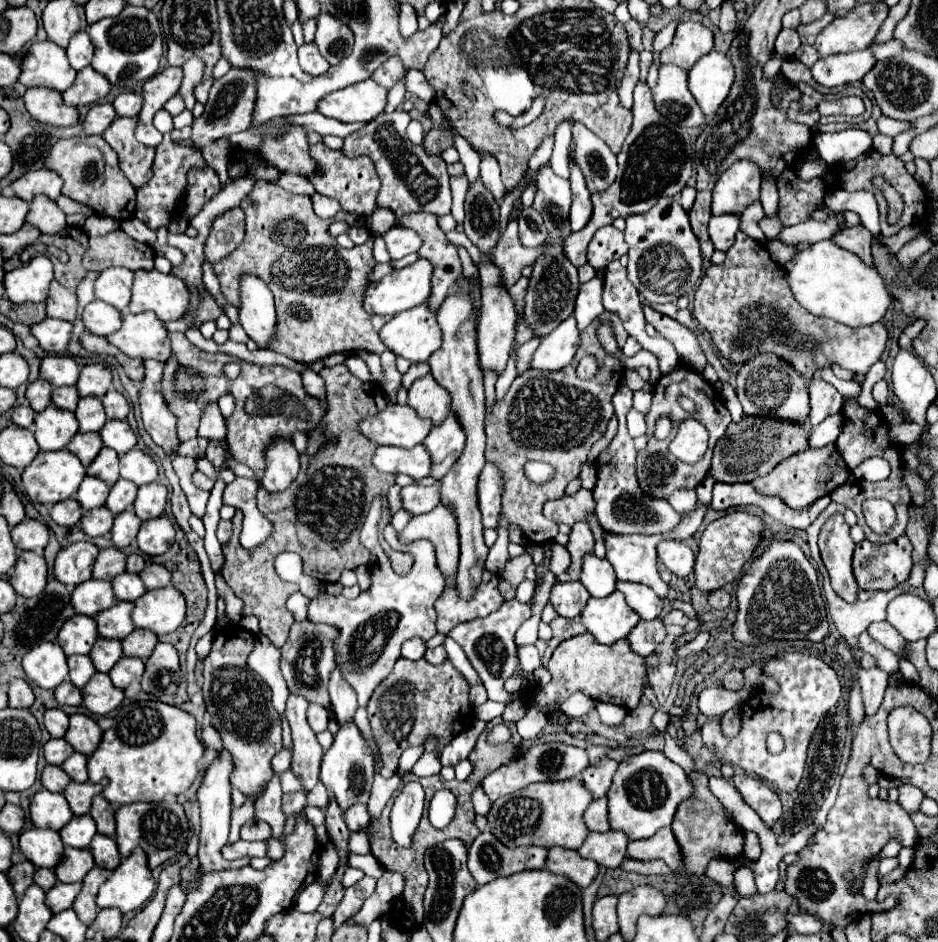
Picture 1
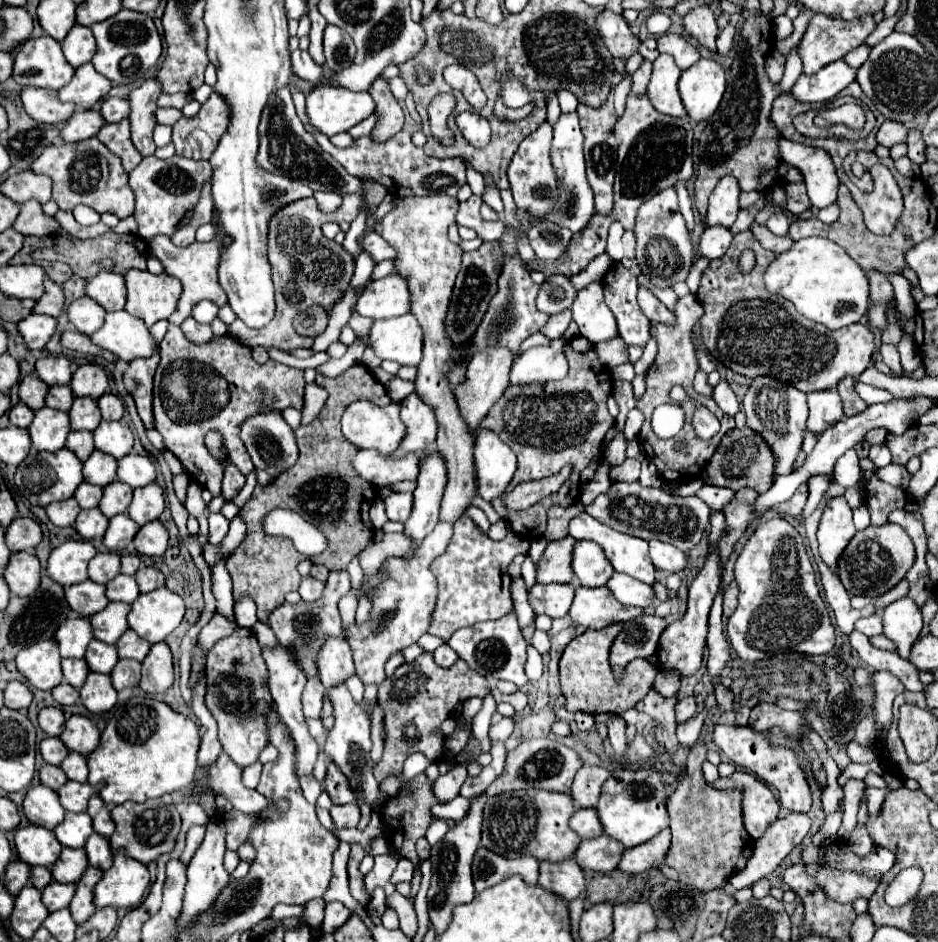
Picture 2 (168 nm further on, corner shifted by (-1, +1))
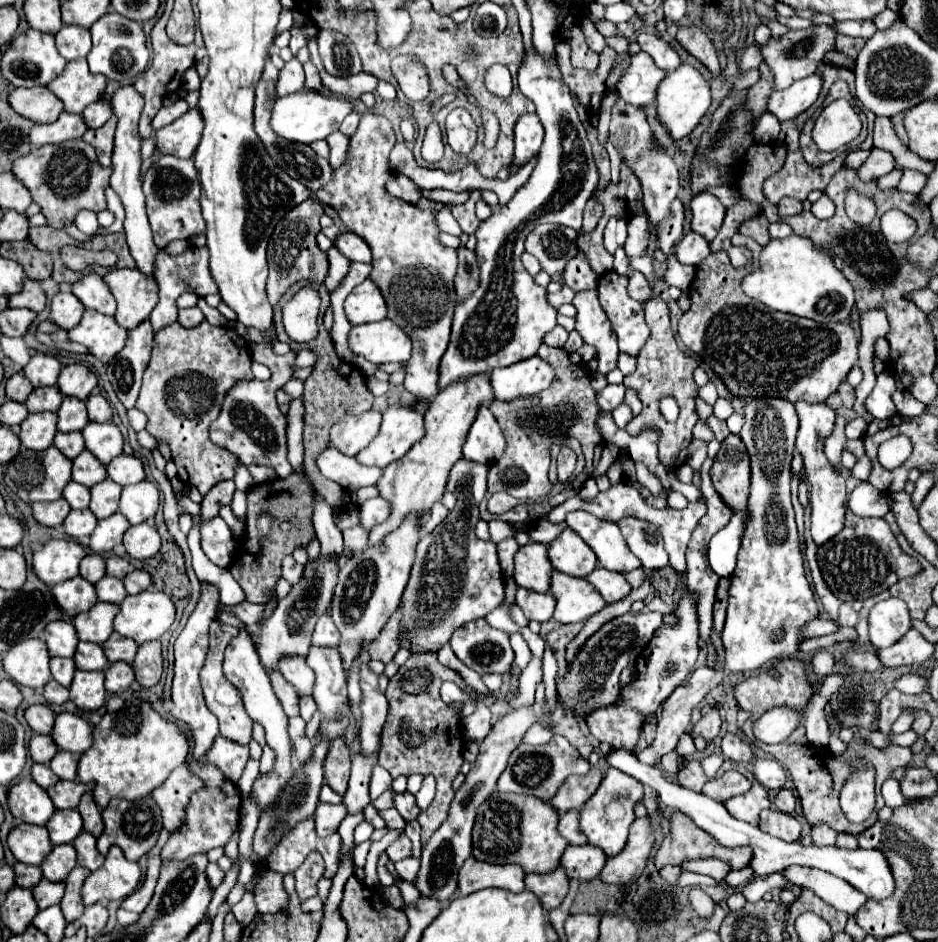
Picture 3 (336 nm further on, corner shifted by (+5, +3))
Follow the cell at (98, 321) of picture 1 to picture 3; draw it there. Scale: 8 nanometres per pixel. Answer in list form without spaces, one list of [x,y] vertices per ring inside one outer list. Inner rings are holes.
[[[60,291],[50,303],[50,321],[60,329],[72,329],[84,315],[84,305],[70,291]]]

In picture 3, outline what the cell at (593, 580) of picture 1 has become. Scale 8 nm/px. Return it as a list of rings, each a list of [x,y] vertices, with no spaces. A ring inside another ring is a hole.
[[[564,529],[548,547],[548,559],[556,571],[574,577],[586,577],[596,567],[596,555],[572,529]]]

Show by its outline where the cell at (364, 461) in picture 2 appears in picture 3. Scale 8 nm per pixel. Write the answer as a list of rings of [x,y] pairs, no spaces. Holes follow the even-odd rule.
[[[334,447],[324,449],[318,455],[316,465],[326,479],[336,481],[346,491],[356,491],[358,487],[374,485],[382,477],[380,467],[364,467],[354,457],[342,455]]]

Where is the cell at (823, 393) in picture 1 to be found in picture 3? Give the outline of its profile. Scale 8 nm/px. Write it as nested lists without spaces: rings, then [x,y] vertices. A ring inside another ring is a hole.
[[[796,403],[796,413],[800,417],[800,429],[796,439],[796,449],[804,459],[804,475],[810,483],[810,505],[812,505],[812,539],[816,545],[826,543],[844,527],[844,513],[846,513],[846,485],[844,477],[836,473],[836,469],[828,463],[824,455],[824,441],[830,437],[834,427],[834,409],[826,403]]]

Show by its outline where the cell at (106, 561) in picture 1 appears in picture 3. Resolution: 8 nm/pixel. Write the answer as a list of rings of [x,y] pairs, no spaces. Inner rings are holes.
[[[86,555],[80,563],[80,575],[90,581],[90,583],[96,583],[100,581],[104,575],[106,575],[106,565],[104,565],[104,557],[102,555]]]

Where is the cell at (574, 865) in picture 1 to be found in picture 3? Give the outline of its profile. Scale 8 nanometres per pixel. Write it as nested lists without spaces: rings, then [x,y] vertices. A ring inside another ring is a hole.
[[[562,867],[546,875],[526,875],[526,889],[532,891],[546,911],[556,909],[568,893],[568,877]]]

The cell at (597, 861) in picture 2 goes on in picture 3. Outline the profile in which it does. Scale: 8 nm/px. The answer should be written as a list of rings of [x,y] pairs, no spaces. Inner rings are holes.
[[[588,843],[580,845],[580,847],[568,845],[560,859],[560,865],[566,869],[568,879],[580,879],[580,881],[598,877],[604,863],[606,863],[604,851],[594,845],[588,845]]]

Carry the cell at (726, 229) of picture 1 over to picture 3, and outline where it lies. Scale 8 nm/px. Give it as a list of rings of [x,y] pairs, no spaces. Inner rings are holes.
[[[686,233],[676,245],[674,245],[674,257],[682,263],[682,265],[698,265],[702,259],[706,259],[710,253],[710,245],[708,241],[704,241],[704,237],[700,237],[698,233]]]

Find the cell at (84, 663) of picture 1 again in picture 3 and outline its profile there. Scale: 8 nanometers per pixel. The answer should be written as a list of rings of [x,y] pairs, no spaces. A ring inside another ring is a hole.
[[[54,657],[50,659],[50,671],[52,671],[52,677],[64,685],[64,687],[70,687],[72,683],[72,677],[76,673],[76,665],[72,659],[60,659],[60,657]]]

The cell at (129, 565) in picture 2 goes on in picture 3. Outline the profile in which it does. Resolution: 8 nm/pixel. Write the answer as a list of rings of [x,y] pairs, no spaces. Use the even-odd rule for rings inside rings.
[[[110,555],[110,557],[106,559],[106,573],[112,575],[112,577],[124,579],[124,575],[128,573],[128,569],[130,569],[130,563],[128,563],[128,559],[124,559],[124,557]]]

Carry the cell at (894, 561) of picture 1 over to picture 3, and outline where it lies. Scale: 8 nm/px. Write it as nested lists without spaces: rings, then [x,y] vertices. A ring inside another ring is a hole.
[[[848,507],[844,529],[832,537],[832,541],[818,547],[816,559],[828,589],[832,589],[840,601],[864,601],[886,591],[902,577],[912,577],[920,571],[920,563],[900,551],[898,541],[884,519],[858,517]]]

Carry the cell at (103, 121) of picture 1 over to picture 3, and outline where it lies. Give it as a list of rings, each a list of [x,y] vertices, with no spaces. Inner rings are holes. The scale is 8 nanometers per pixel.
[[[60,113],[54,123],[48,125],[34,125],[30,133],[30,141],[34,147],[42,147],[48,143],[64,143],[70,139],[80,139],[86,133],[86,123],[80,115],[74,113]]]

